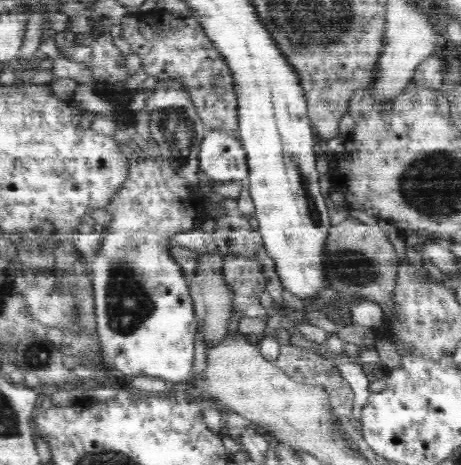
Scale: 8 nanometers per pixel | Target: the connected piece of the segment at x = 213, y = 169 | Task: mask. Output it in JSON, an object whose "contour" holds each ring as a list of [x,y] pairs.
{"contour":[[[219,128],[207,130],[199,150],[199,170],[216,182],[247,180],[247,154],[240,138]]]}

